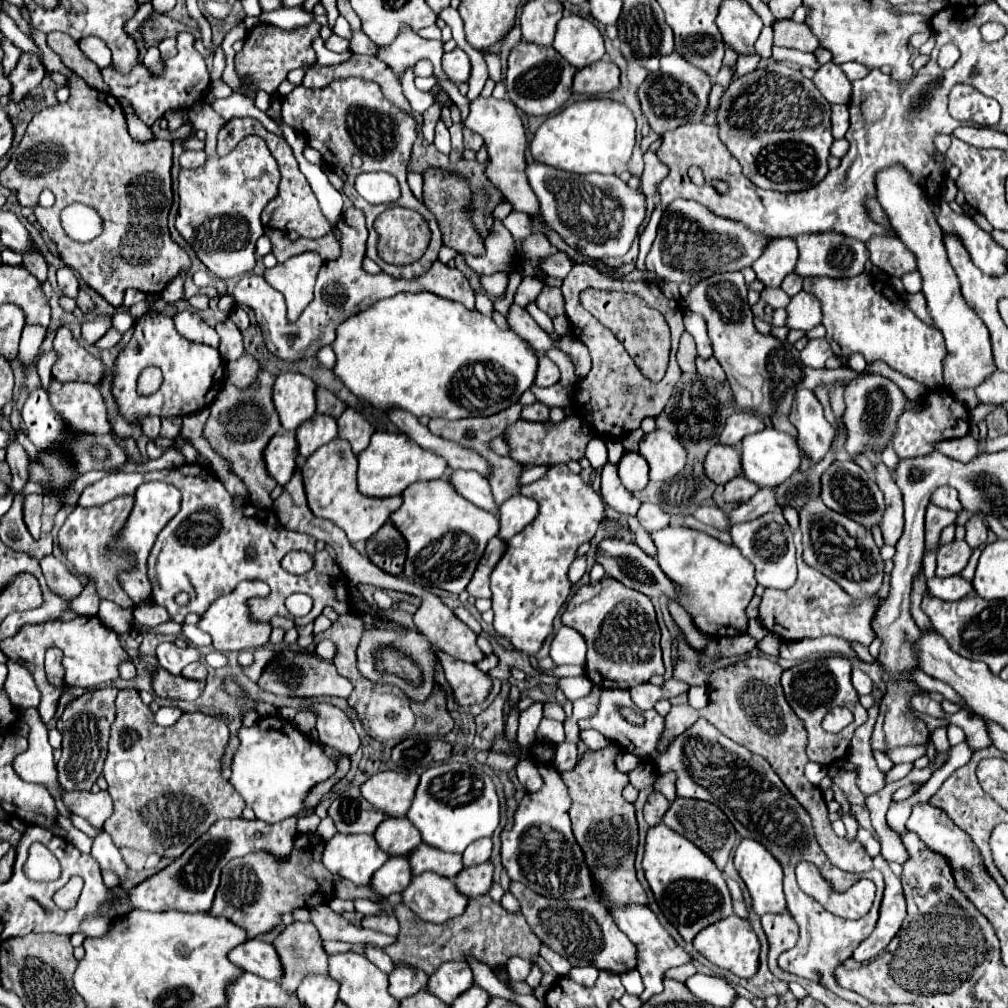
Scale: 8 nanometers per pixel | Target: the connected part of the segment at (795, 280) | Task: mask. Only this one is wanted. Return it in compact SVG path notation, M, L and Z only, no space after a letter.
M789 273L789 275L783 279L781 289L783 289L789 297L793 297L793 295L797 295L797 293L801 291L801 281L803 281L801 275L797 275L797 273Z

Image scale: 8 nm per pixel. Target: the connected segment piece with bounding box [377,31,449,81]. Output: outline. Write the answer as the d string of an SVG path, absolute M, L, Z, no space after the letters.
M401 31L401 35L389 47L379 49L379 59L385 59L397 79L403 79L403 73L413 67L419 59L431 59L435 65L435 77L439 81L449 81L449 77L441 69L441 55L443 55L443 41L423 39L413 31Z

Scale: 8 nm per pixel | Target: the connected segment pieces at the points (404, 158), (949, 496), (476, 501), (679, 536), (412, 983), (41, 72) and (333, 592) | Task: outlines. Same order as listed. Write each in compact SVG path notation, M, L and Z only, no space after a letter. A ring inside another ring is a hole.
M339 79L337 83L331 83L329 87L323 87L323 89L307 89L307 87L299 85L289 95L285 95L281 99L281 103L283 103L283 111L281 111L283 121L289 127L293 127L297 133L301 133L305 137L307 145L311 145L313 149L317 149L323 155L325 163L333 169L333 173L337 173L345 181L343 193L351 199L351 203L357 209L365 211L367 229L369 229L367 257L381 265L385 273L399 277L399 279L411 279L411 277L423 275L427 271L427 267L437 259L443 239L441 239L441 231L439 231L435 215L425 207L425 203L421 199L417 199L411 193L407 179L405 179L411 145L415 141L415 119L411 119L405 111L401 111L401 109L393 107L389 101L385 101L377 83L365 81L365 79ZM353 155L357 155L361 159L359 169L355 169L351 163ZM369 171L387 171L387 173L395 175L397 181L401 183L399 205L417 209L417 211L421 211L421 215L425 215L425 219L429 219L433 237L431 237L425 255L421 259L417 259L415 263L389 265L379 257L378 251L375 249L377 241L373 237L373 221L381 213L381 207L367 205L363 199L359 199L359 195L355 191L355 177L361 173L369 173Z
M939 487L933 495L931 495L931 501L943 509L949 509L949 511L961 511L961 501L959 501L959 493L957 489L953 487Z
M455 469L449 475L449 483L453 485L453 489L465 497L467 501L471 501L473 505L491 511L493 515L497 515L497 505L493 503L493 495L491 495L491 487L489 481L481 475L477 475L477 471L465 471L465 469Z
M673 527L651 533L657 547L657 563L669 573L669 579L681 587L681 605L689 611L695 625L713 637L733 637L747 633L745 607L749 605L757 587L755 567L741 555L735 545L725 545L719 539L691 529Z
M395 967L393 975L389 975L389 993L397 1001L403 1001L417 991L427 987L427 975L413 967Z
M23 53L17 67L11 71L9 81L11 81L11 95L9 99L13 103L21 103L33 89L37 89L45 77L45 65L39 61L37 55Z
M185 465L179 469L161 469L153 473L119 473L110 474L83 489L79 503L81 507L99 507L121 495L133 495L141 483L147 481L163 481L175 485L183 493L181 511L175 515L165 529L159 533L153 549L159 549L155 559L155 577L151 601L165 607L169 617L177 623L183 623L187 613L203 615L215 599L221 595L229 595L235 585L241 581L265 581L270 587L270 594L265 598L253 598L247 601L253 620L269 623L271 617L291 617L297 625L311 623L317 615L321 615L323 607L333 607L337 613L349 613L349 591L347 579L339 571L339 565L327 551L315 551L315 539L297 531L289 531L281 527L271 509L259 509L253 505L245 505L241 509L233 509L231 495L223 487L223 483L207 471L203 465ZM253 549L255 553L249 557L245 551ZM295 549L311 551L315 559L315 567L305 575L291 575L281 567L281 559ZM293 593L305 593L313 599L313 609L307 617L293 617L285 609L285 599Z

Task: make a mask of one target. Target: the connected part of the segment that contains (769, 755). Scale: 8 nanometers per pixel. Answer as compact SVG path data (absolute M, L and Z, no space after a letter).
M747 657L745 661L737 661L737 663L715 669L709 677L707 707L705 709L671 709L665 715L665 729L657 748L659 751L666 751L677 733L691 727L699 717L705 717L725 737L733 739L735 743L747 747L753 753L759 753L761 757L769 761L769 765L781 777L785 787L791 791L791 795L809 813L813 821L813 829L815 829L815 839L819 841L823 853L829 857L829 861L835 867L843 871L853 871L853 873L871 871L873 857L867 853L867 849L859 841L849 843L847 839L841 839L835 835L831 821L827 817L827 805L825 805L821 789L811 785L803 775L803 767L809 761L805 755L807 731L785 699L783 687L779 683L781 673L783 673L783 667L777 661L771 661L767 657Z

